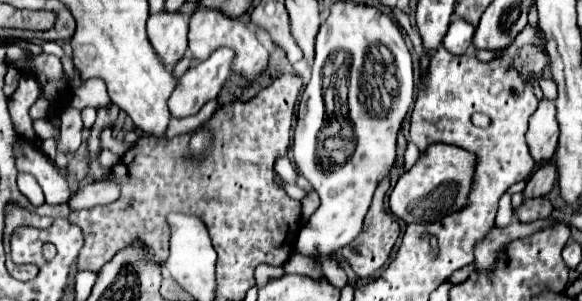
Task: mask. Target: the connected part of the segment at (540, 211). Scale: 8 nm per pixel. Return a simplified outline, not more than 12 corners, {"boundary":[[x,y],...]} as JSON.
{"boundary":[[548,198],[524,202],[516,216],[520,222],[534,222],[552,214]]}

